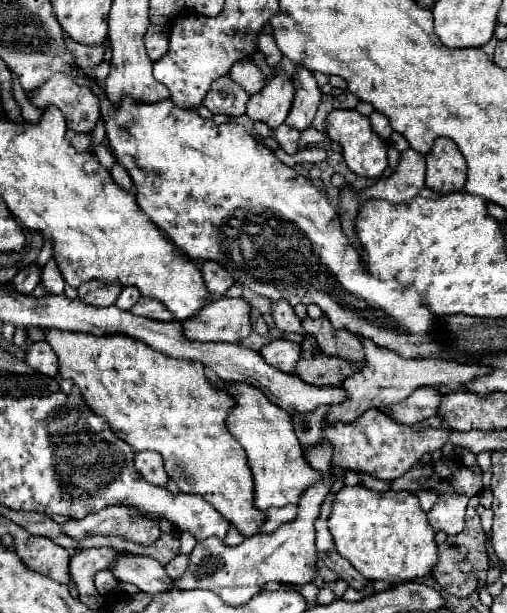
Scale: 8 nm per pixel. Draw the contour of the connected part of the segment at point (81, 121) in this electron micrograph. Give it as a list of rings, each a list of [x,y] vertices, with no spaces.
[[[54,73],[40,89],[34,89],[28,101],[34,107],[56,105],[68,129],[78,133],[90,133],[100,117],[100,97],[86,85],[76,83],[76,75],[72,73]]]

